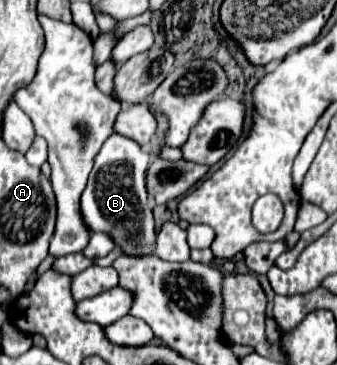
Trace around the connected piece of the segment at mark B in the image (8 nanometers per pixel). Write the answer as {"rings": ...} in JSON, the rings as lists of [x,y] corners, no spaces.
{"rings":[[[113,133],[95,157],[89,183],[81,195],[81,213],[89,229],[113,233],[113,237],[117,237],[117,247],[127,255],[151,253],[149,247],[155,243],[153,209],[145,187],[149,161],[151,157],[141,149],[141,145],[137,145],[137,141]]]}

